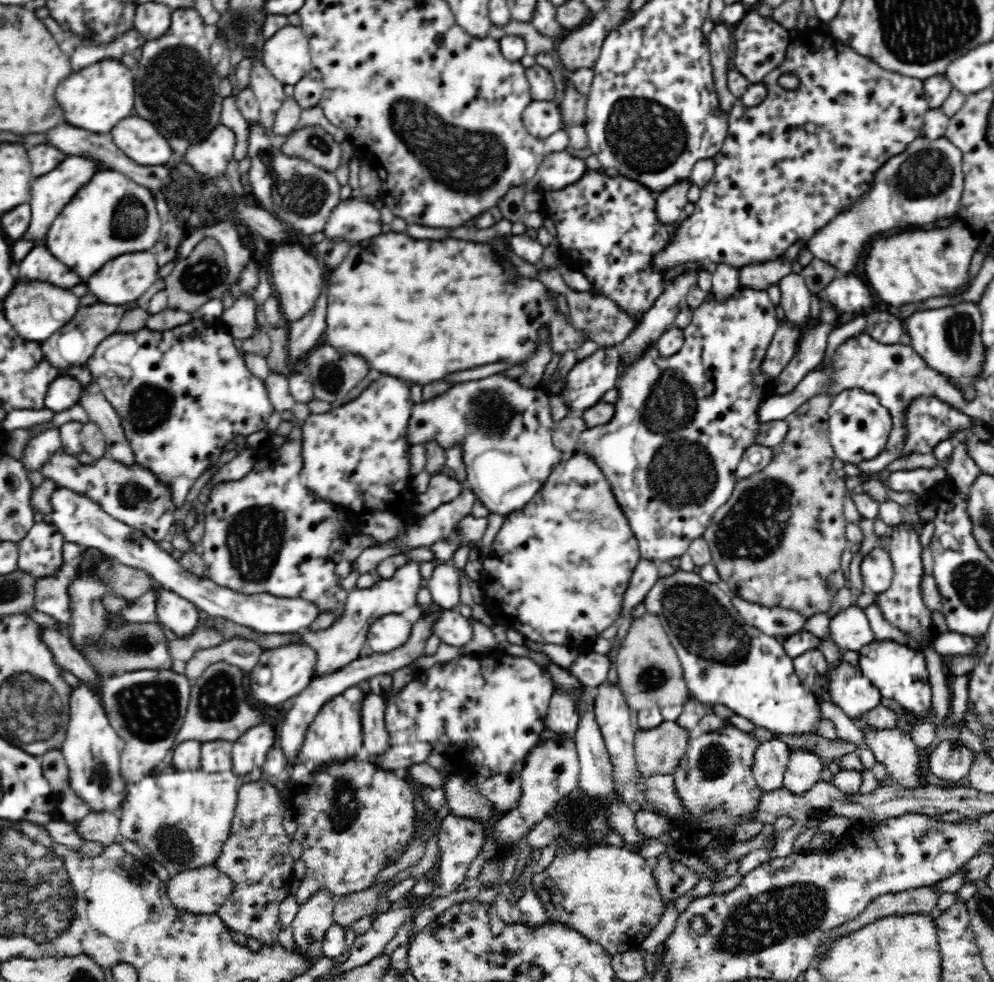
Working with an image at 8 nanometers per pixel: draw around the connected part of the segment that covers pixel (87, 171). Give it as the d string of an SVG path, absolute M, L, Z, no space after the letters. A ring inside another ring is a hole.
M68 155L68 158L64 158L62 164L56 170L52 170L50 174L44 174L42 178L36 178L34 186L32 186L32 198L30 198L31 220L26 226L26 234L17 241L42 240L65 205L72 200L74 194L80 190L82 185L87 184L87 181L92 179L92 176L100 168L103 168L102 164L94 159Z

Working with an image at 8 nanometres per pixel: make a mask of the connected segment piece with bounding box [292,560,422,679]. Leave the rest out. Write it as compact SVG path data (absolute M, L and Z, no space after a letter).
M408 560L405 565L395 571L390 579L379 580L370 588L350 589L342 604L342 614L336 616L329 627L292 632L292 639L300 639L300 642L315 647L316 653L318 653L318 660L314 667L314 679L330 676L330 674L346 668L354 660L360 660L370 625L385 614L395 612L402 614L404 610L412 608L416 604L416 594L421 588L420 582L422 582L422 574L420 574L418 563Z

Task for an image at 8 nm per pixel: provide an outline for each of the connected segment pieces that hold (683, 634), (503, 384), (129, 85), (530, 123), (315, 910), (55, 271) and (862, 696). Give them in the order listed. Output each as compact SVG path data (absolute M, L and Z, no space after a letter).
M678 567L670 575L660 576L642 600L648 615L658 615L670 645L677 653L683 676L691 698L707 707L724 705L734 714L747 719L756 727L768 730L774 736L804 736L819 732L821 716L818 693L802 685L795 673L793 659L784 651L782 643L760 629L746 624L734 606L731 593L721 583L703 580L694 570L684 571Z
M494 374L492 378L484 378L484 380L470 380L470 382L462 382L462 384L456 384L452 386L446 394L440 394L436 398L431 400L422 401L421 403L413 405L413 412L410 420L406 426L406 441L413 444L424 444L428 440L437 442L442 449L448 449L452 444L461 444L462 452L464 453L464 462L466 464L467 477L465 479L466 486L474 491L477 496L477 500L482 502L486 508L490 509L491 513L500 514L502 516L510 514L520 510L523 506L526 506L534 498L534 495L542 488L542 485L546 482L550 472L552 472L554 466L558 466L563 460L563 453L554 446L553 432L556 430L556 422L550 417L550 397L545 390L540 388L528 388L520 385L516 379L504 378L500 374Z
M107 57L66 78L56 88L56 100L66 112L64 120L76 128L109 133L122 118L130 116L135 106L135 80L133 70L126 65L122 59Z
M532 101L523 110L523 125L535 138L551 141L562 130L561 112L555 101Z
M318 891L312 898L300 904L296 916L291 920L295 950L306 957L310 964L325 956L323 940L326 932L335 923L333 908L335 898L326 891Z
M34 246L15 269L15 275L19 280L45 280L60 288L72 288L82 282L78 273L58 262L46 246Z
M845 661L835 667L829 665L827 686L832 703L840 706L846 716L854 721L858 722L858 719L863 718L869 712L868 710L881 704L881 693L870 683L868 678L862 675L858 665L850 665Z

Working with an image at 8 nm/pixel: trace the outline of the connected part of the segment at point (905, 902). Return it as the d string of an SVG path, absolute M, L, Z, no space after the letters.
M930 885L914 888L899 893L888 893L875 898L856 918L834 926L828 933L824 933L817 943L814 959L823 961L831 946L842 938L858 932L864 925L870 924L878 918L892 914L930 914L937 907L938 898L944 892L940 886Z

